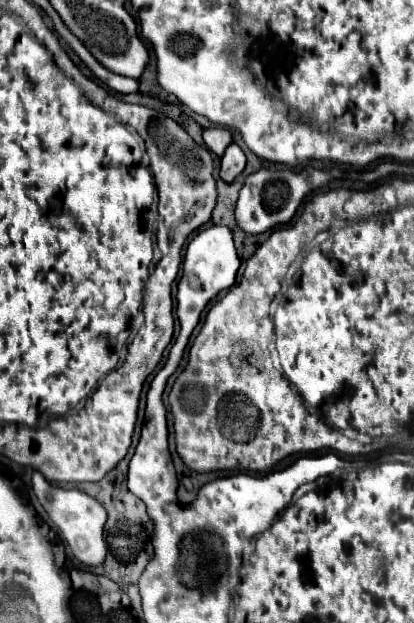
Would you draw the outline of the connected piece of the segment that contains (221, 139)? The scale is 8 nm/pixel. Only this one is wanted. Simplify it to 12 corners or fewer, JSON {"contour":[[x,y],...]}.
{"contour":[[224,127],[204,131],[204,143],[220,157],[232,143],[232,133]]}

